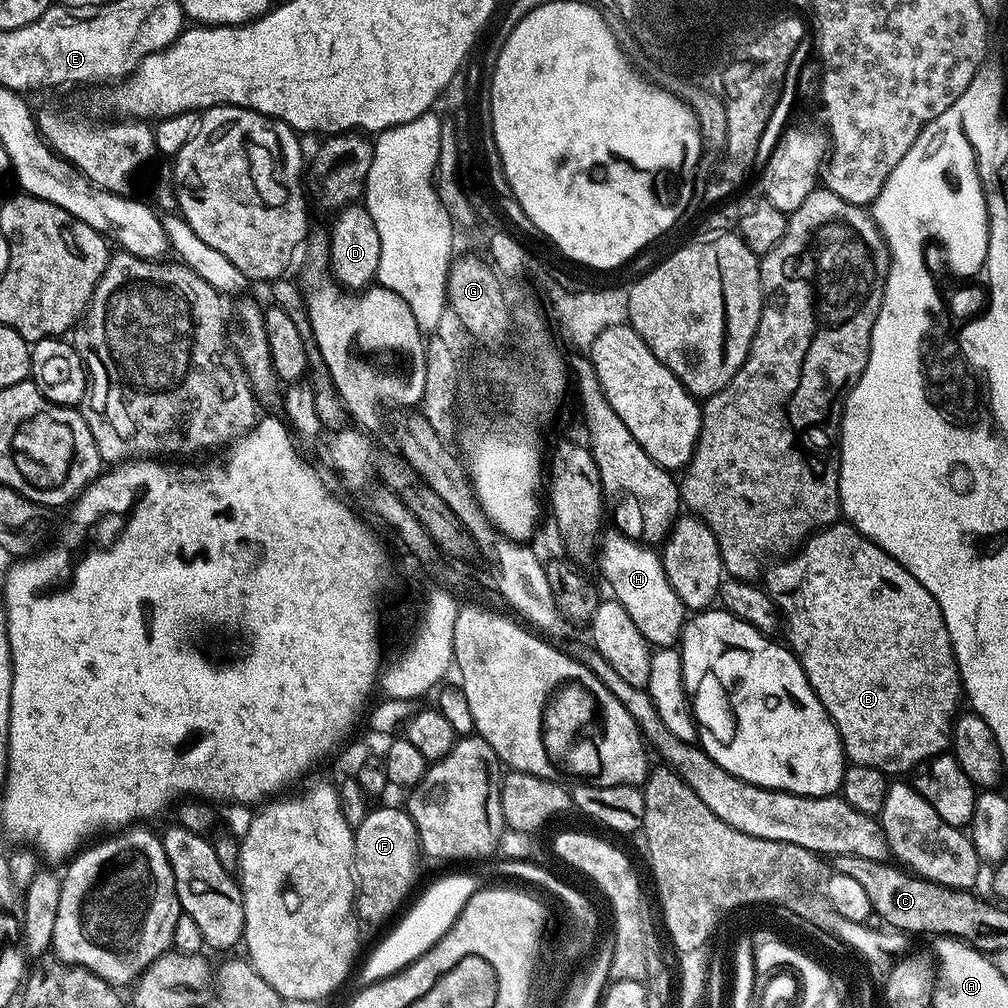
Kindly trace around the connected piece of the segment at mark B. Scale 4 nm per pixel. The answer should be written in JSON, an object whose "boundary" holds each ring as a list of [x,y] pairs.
{"boundary":[[[837,522],[812,533],[807,540],[799,545],[795,554],[787,558],[780,558],[777,564],[769,563],[762,572],[762,587],[768,597],[774,602],[779,619],[782,621],[783,639],[787,647],[796,656],[796,661],[802,666],[814,694],[822,702],[826,714],[834,722],[844,747],[844,755],[853,764],[874,766],[874,770],[884,773],[889,778],[896,778],[899,772],[911,773],[920,764],[932,759],[934,756],[943,756],[949,751],[952,743],[952,726],[961,711],[962,685],[960,671],[956,665],[956,655],[950,642],[950,634],[946,630],[946,622],[942,618],[942,610],[938,602],[934,602],[934,594],[910,574],[897,560],[890,558],[886,550],[882,550],[868,540],[848,522]]]}

